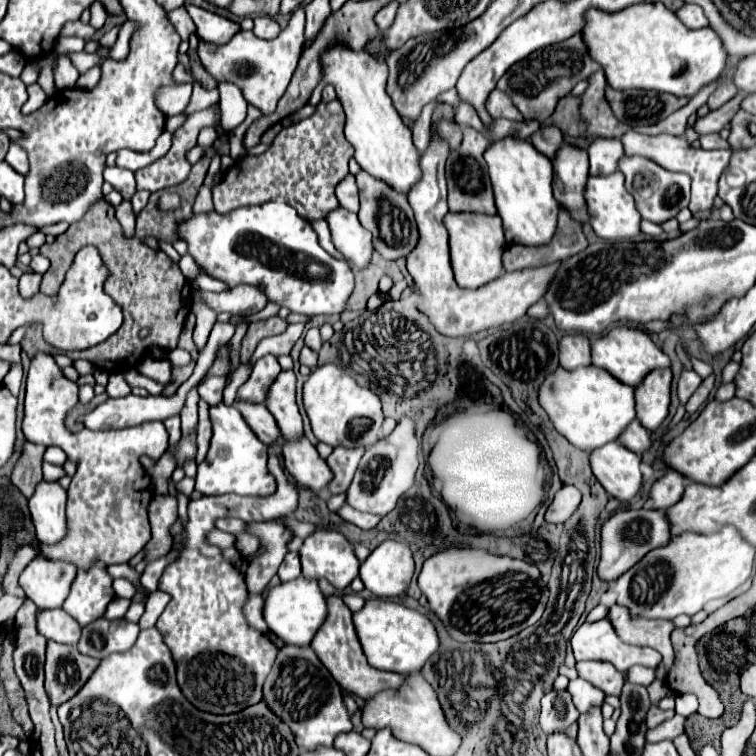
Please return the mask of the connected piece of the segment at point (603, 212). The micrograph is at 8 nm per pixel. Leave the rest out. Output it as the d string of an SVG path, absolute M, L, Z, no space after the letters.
M620 171L612 173L612 175L598 175L598 177L590 177L588 185L586 185L586 201L588 201L588 209L592 213L592 229L598 237L602 239L634 239L642 233L640 229L640 213L636 211L636 201L632 199L632 195L628 195L626 187L624 187L624 175Z

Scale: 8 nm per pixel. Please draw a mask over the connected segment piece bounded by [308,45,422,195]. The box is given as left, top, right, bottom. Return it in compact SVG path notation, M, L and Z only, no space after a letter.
M336 45L324 53L322 65L324 65L324 79L312 91L308 101L314 103L314 99L320 99L324 83L332 83L346 111L344 133L346 133L346 139L356 149L354 159L358 161L358 165L364 171L368 171L372 177L388 183L394 191L408 195L412 185L416 185L422 175L422 169L418 163L420 151L412 143L410 127L396 113L392 99L386 93L386 79L388 79L386 63L376 61L366 51L350 51L346 47Z

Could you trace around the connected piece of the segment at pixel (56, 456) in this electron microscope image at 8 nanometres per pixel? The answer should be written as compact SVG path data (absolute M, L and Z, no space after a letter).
M48 447L44 453L44 461L52 465L64 465L66 463L66 453L60 447Z

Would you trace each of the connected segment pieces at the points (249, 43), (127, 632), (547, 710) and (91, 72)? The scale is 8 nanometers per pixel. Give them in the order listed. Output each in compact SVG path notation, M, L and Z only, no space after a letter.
M298 7L284 31L272 41L256 37L252 31L238 31L238 35L232 37L230 43L224 47L204 43L200 41L198 55L202 59L202 65L216 77L216 81L230 79L234 81L248 103L258 107L264 115L270 115L276 109L278 99L284 95L294 69L298 65L298 59L302 55L302 43L304 43L304 7Z
M96 619L94 623L84 627L84 633L78 641L78 651L88 657L104 659L110 653L124 653L130 651L136 643L140 633L138 623L118 619L118 621L106 621Z
M546 693L542 697L542 713L540 713L540 725L544 733L552 731L564 731L570 723L578 719L578 709L572 701L570 693Z
M94 65L92 69L88 69L86 73L82 73L80 75L80 79L78 79L78 87L80 89L92 89L92 87L96 87L96 83L100 81L101 76L101 65Z

